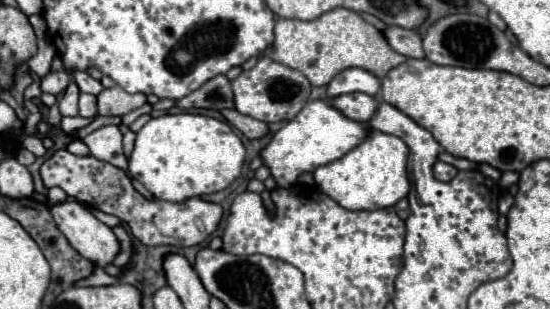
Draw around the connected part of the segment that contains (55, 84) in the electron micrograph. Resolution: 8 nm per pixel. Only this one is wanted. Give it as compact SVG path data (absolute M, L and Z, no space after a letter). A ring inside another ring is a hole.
M50 71L50 73L42 79L40 87L42 87L44 93L58 95L58 93L62 93L62 91L66 89L66 85L70 83L70 79L72 79L72 77L70 77L66 71Z

